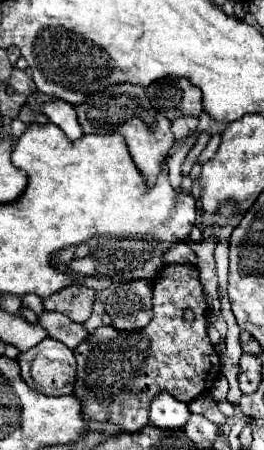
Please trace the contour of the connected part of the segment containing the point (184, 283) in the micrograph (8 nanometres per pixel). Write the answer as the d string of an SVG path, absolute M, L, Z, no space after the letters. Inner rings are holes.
M165 265L159 275L155 277L153 281L153 319L147 327L139 329L139 331L119 331L115 327L99 327L95 329L77 349L75 349L75 357L77 357L77 383L75 383L75 391L73 395L83 403L83 415L85 419L93 419L93 421L109 421L109 423L115 423L119 425L123 431L129 431L129 433L135 433L139 431L141 427L145 427L149 423L149 401L153 399L153 395L161 393L161 391L167 391L171 393L175 399L183 401L183 403L191 403L197 395L205 393L211 389L213 381L221 375L221 361L219 361L219 353L215 351L213 343L209 341L209 335L207 335L207 299L205 299L205 293L203 293L203 285L201 285L201 279L199 279L199 269L195 265ZM185 309L191 309L195 313L195 319L189 323L183 319L183 313Z

